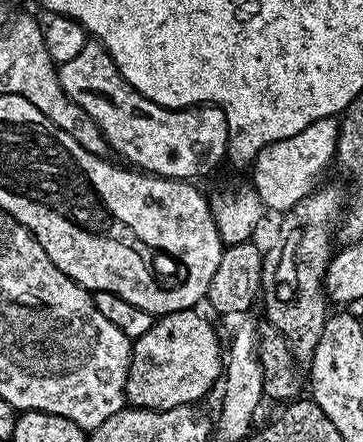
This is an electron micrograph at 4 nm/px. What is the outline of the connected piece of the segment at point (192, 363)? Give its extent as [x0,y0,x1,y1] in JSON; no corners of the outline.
[126,308,224,409]

